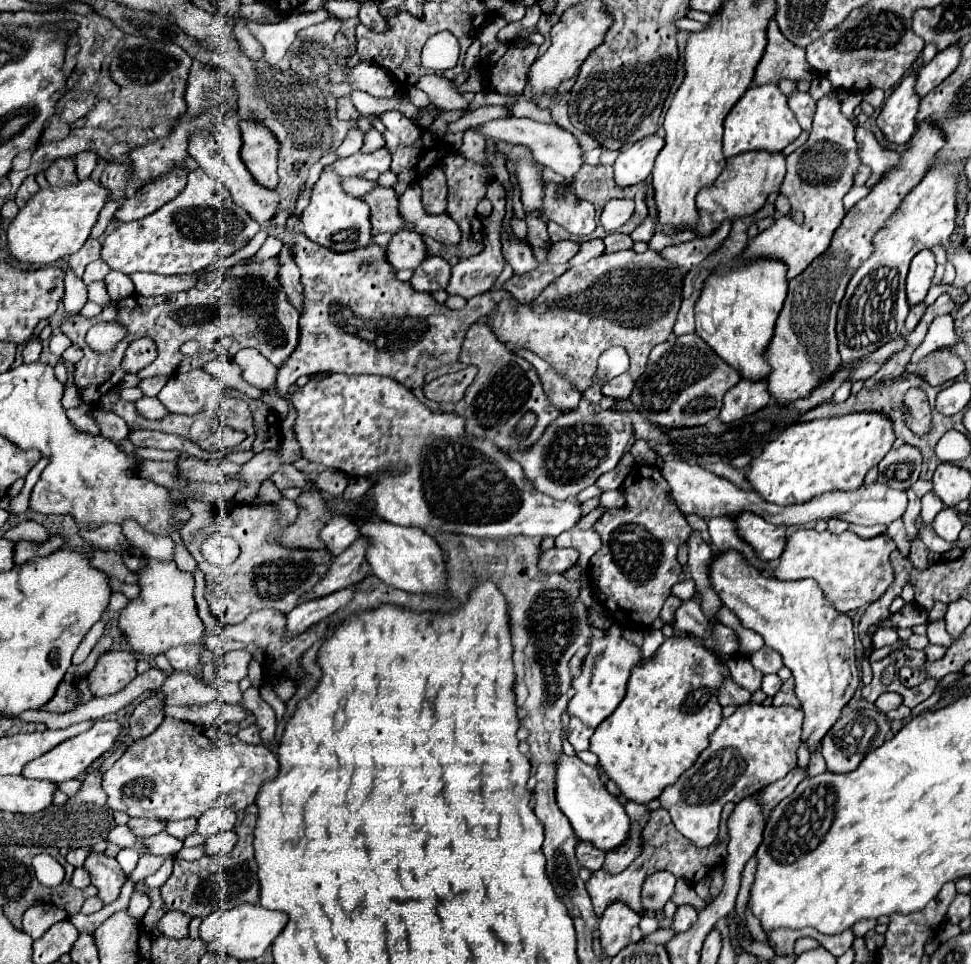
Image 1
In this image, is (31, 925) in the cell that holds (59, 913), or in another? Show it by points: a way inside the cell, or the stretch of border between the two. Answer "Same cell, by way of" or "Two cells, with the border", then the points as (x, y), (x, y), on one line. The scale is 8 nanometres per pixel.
Same cell, by way of (45, 919)

